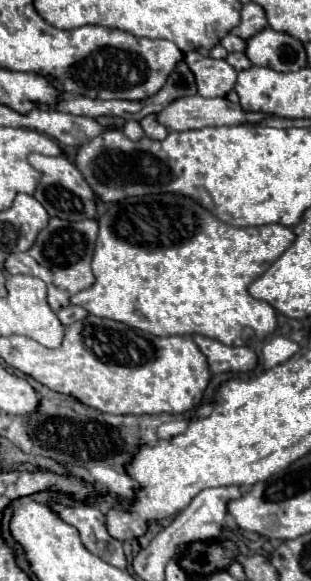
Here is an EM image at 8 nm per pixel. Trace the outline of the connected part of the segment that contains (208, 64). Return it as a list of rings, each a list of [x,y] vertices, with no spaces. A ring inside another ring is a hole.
[[[190,50],[184,52],[184,62],[194,72],[198,94],[204,98],[226,96],[236,84],[236,70],[226,60],[214,60]]]

